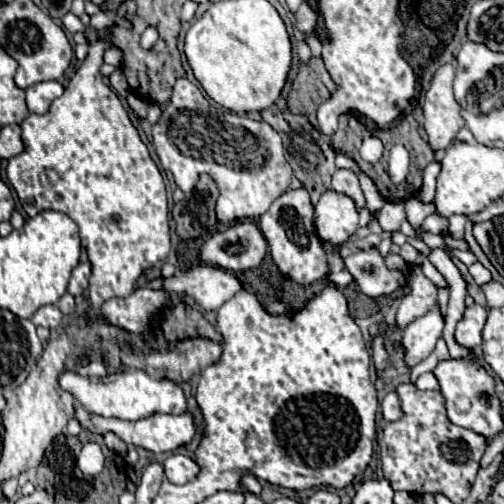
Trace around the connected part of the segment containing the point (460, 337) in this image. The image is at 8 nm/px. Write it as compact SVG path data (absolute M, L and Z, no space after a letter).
M472 304L466 308L462 320L456 326L456 342L464 348L476 348L482 344L482 328L486 324L488 308Z

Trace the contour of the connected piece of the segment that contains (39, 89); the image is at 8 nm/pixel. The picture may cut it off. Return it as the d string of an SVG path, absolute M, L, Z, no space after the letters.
M38 82L26 90L26 104L28 110L34 114L46 114L52 100L60 98L64 92L62 84L58 82Z

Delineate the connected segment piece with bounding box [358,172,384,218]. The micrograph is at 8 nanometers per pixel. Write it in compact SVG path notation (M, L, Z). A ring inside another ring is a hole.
M360 172L360 186L362 186L362 192L364 192L364 196L366 196L366 208L370 210L370 214L372 214L372 218L376 218L378 214L380 214L380 208L384 206L384 198L380 196L380 192L378 192L378 188L374 186L374 182L364 174L364 172Z

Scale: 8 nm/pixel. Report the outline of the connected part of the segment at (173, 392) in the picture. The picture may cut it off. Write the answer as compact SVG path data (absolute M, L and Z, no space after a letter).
M126 370L122 374L108 374L106 378L82 378L80 374L64 372L60 376L60 386L98 416L142 420L152 414L182 414L186 410L186 394L180 384L170 378L152 378L142 370Z

